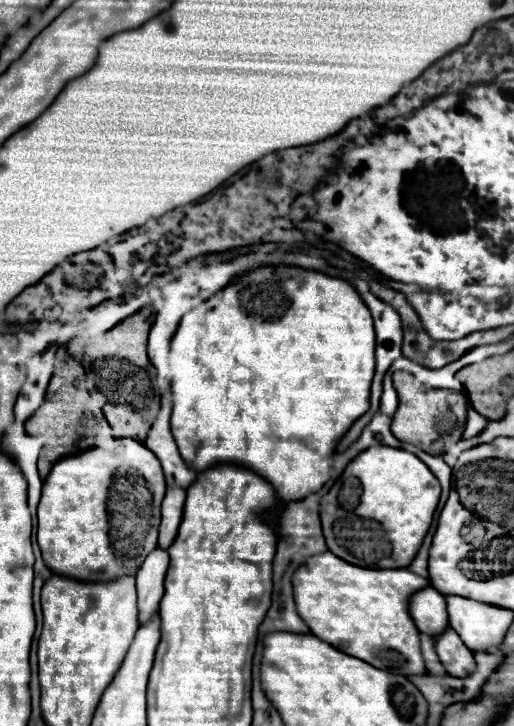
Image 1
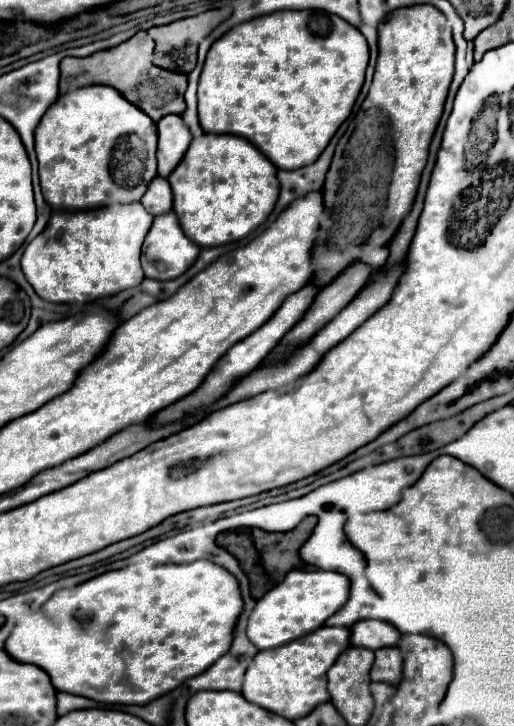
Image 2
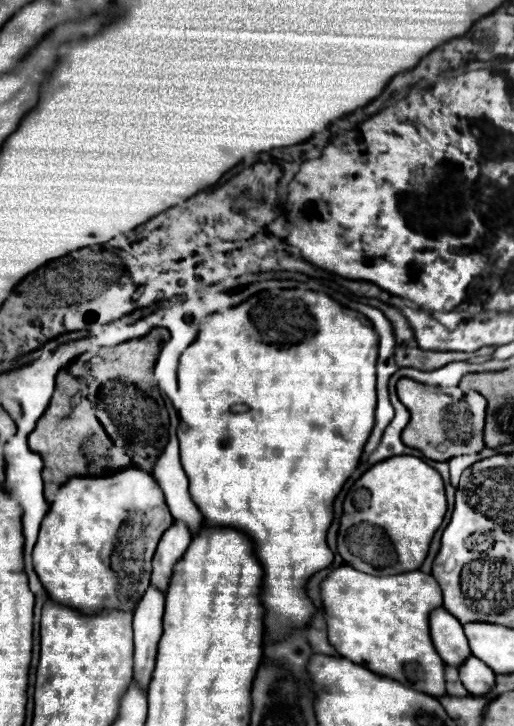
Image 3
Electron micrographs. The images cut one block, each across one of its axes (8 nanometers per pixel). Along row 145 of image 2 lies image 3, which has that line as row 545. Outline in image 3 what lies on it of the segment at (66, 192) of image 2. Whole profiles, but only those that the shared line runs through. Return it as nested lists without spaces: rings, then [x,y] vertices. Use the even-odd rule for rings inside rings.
[[[134,466],[100,478],[70,478],[42,522],[32,552],[34,570],[48,596],[62,606],[82,614],[100,610],[134,612],[150,584],[150,562],[160,532],[170,528],[172,522],[174,518],[152,474]]]

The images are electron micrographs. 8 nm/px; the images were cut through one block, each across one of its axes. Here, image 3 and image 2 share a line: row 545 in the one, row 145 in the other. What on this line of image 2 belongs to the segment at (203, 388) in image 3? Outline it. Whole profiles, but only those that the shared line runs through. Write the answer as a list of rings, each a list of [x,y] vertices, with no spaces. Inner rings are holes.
[[[280,10],[280,12],[272,12],[272,14],[266,14],[266,16],[254,18],[254,20],[248,20],[240,26],[234,26],[228,34],[218,38],[212,44],[212,48],[208,50],[206,64],[204,64],[204,70],[200,74],[200,82],[198,82],[198,118],[200,118],[200,126],[206,134],[234,134],[234,136],[246,138],[276,168],[294,170],[294,168],[300,168],[300,166],[308,166],[308,162],[314,162],[322,154],[322,150],[328,146],[330,138],[336,134],[340,124],[350,116],[352,106],[354,106],[352,102],[356,102],[360,90],[362,90],[362,84],[364,84],[368,56],[370,56],[368,42],[360,34],[360,30],[354,28],[352,24],[344,22],[344,18],[340,18],[336,14],[328,14],[328,12],[322,12],[322,10]]]

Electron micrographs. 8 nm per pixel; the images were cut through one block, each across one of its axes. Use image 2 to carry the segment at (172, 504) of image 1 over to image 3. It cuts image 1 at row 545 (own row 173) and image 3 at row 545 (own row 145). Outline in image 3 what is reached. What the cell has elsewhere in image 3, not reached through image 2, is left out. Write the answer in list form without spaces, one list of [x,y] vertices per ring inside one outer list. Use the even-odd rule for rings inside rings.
[[[174,522],[164,532],[164,536],[160,538],[156,556],[152,560],[152,578],[150,578],[150,584],[156,590],[160,590],[162,594],[166,594],[168,582],[170,582],[172,572],[174,572],[174,566],[182,560],[184,552],[190,546],[190,540],[192,540],[192,536],[188,534],[188,528],[180,526],[178,522]]]

